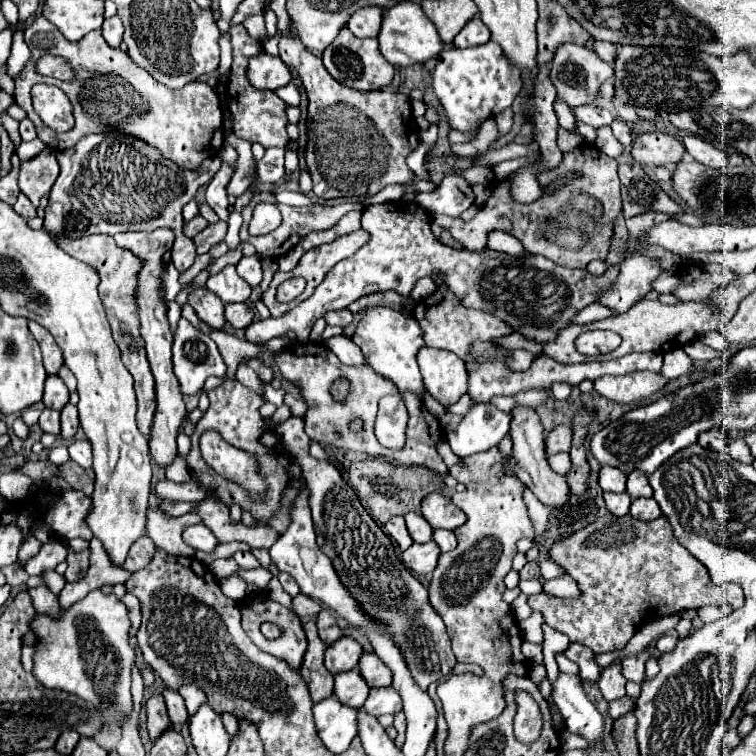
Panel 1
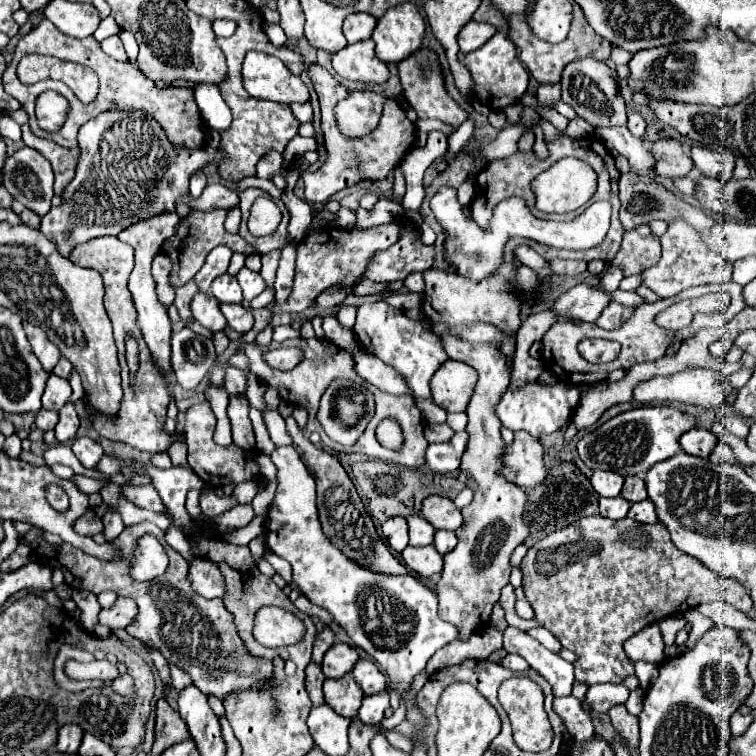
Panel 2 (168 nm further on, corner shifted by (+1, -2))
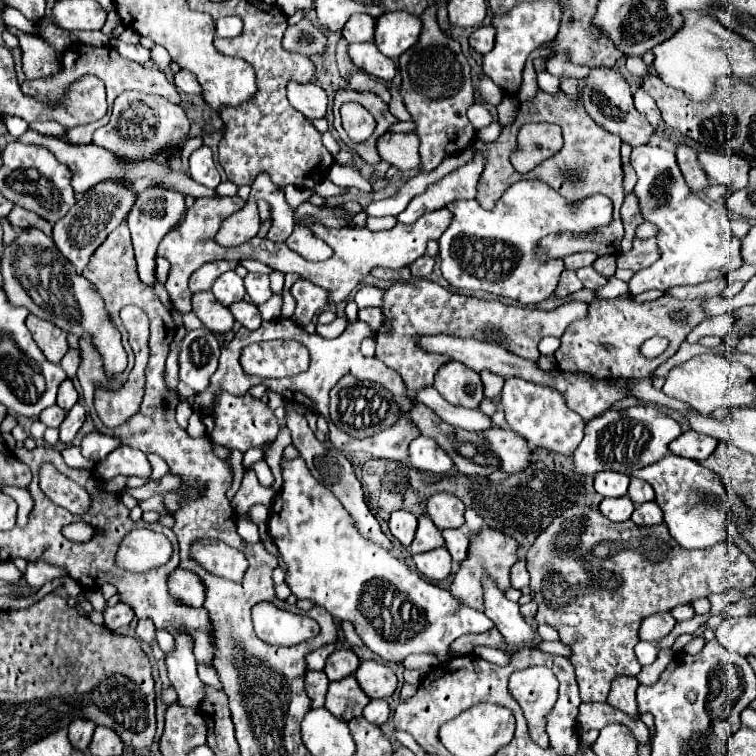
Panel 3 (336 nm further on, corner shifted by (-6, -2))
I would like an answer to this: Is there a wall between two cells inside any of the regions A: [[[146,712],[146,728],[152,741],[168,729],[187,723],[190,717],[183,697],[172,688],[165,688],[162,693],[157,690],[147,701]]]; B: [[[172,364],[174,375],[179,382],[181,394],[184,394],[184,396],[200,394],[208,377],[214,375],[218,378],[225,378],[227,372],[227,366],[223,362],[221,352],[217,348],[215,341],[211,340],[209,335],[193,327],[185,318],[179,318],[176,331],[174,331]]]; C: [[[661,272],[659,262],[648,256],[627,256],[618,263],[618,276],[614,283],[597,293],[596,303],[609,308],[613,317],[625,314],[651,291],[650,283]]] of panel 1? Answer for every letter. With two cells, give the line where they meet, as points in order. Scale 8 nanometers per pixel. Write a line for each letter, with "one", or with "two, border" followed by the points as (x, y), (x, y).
A: two, border (160, 693), (166, 710), (173, 726)
B: one
C: one

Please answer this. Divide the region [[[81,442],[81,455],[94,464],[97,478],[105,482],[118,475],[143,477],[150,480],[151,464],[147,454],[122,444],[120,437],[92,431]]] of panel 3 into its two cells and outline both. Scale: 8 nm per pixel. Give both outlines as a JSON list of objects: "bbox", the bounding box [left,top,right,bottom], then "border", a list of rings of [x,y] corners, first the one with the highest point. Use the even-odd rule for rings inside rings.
[{"bbox":[81,431,122,464],"border":[[[92,431],[85,435],[81,442],[81,455],[93,464],[99,463],[103,458],[107,458],[109,453],[122,445],[120,437],[100,433],[100,431]]]},{"bbox":[94,444,151,482],"border":[[[122,444],[107,458],[94,464],[94,470],[97,478],[105,482],[118,475],[143,477],[150,480],[151,464],[147,460],[147,454],[129,445]]]}]

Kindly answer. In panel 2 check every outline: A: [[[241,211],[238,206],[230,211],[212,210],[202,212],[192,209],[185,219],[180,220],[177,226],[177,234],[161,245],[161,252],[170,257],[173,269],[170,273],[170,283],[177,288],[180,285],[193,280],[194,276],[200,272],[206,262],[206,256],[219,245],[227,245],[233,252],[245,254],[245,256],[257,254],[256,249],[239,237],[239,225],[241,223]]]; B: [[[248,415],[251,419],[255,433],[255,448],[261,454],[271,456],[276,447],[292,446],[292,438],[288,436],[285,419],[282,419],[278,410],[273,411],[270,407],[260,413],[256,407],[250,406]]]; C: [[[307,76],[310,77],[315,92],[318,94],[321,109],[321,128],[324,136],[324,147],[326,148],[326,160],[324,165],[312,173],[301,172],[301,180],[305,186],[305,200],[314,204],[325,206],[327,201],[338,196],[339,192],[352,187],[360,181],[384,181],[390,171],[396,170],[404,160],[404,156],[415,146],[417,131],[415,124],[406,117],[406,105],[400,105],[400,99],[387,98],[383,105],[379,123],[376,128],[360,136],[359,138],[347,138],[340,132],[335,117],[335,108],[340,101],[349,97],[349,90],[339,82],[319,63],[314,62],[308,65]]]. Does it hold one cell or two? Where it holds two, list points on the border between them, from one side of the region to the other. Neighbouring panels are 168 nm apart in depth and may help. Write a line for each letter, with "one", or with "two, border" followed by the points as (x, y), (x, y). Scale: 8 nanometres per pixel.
A: two, border (227, 212), (223, 225), (232, 234), (237, 234)
B: two, border (262, 414), (267, 434), (276, 446)
C: one

